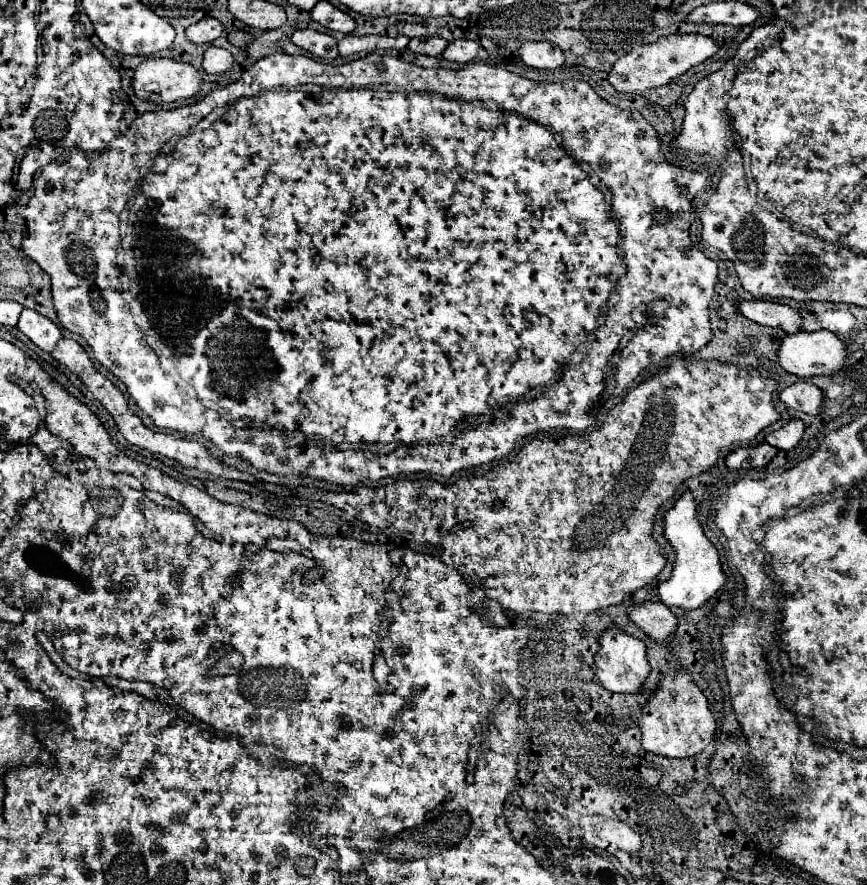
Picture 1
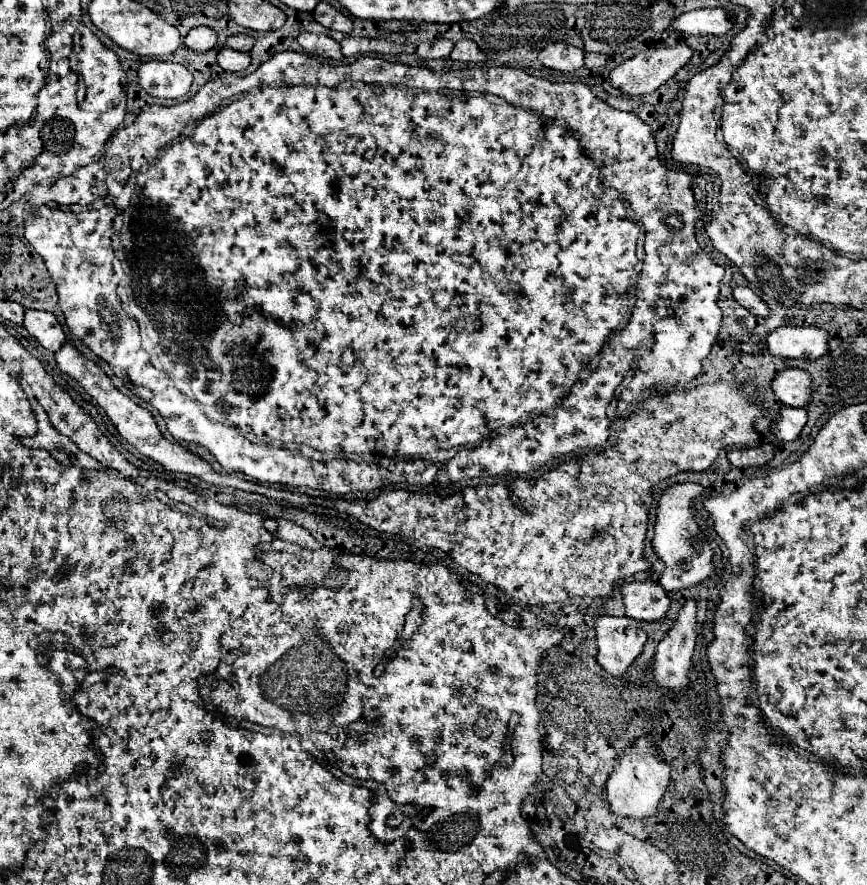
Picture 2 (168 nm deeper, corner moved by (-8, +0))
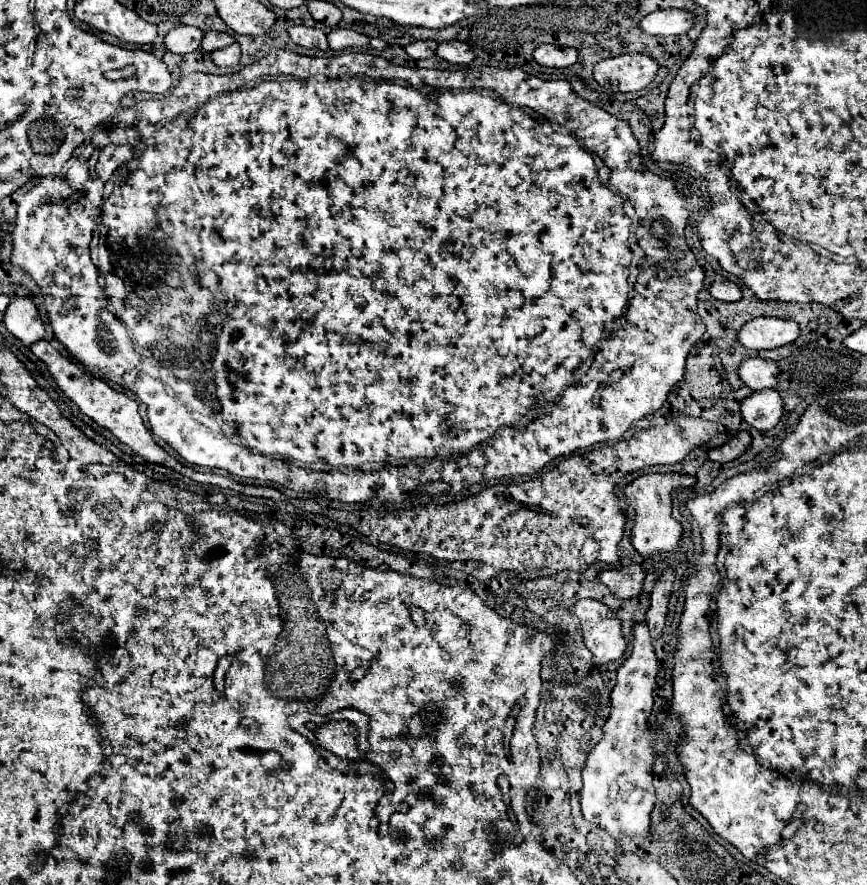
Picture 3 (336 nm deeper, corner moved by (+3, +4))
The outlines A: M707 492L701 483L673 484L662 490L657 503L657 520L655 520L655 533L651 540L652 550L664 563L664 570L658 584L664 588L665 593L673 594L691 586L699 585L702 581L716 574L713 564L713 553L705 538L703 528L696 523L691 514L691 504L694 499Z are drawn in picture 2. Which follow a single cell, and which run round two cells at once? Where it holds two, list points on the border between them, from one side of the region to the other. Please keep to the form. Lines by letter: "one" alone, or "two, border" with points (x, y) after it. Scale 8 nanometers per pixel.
A: one

